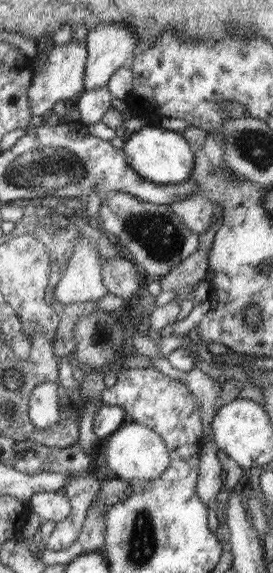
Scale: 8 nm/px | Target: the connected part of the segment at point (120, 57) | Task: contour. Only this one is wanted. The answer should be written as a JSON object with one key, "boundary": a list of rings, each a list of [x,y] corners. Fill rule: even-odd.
{"boundary":[[[100,23],[84,41],[87,59],[84,91],[107,85],[116,69],[127,66],[139,47],[138,35],[124,23]]]}

